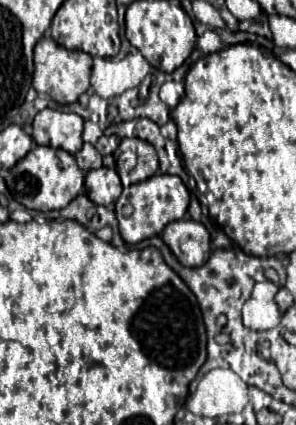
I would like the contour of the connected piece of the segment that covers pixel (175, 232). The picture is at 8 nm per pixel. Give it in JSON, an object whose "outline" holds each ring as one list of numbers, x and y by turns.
{"outline":[[176,220,176,222,168,224,168,226,164,228,164,232,162,232,162,240,170,246,170,250,174,252,174,256,176,256,182,264,186,264,186,262,184,262,184,254,182,254,182,250,180,250,180,242,182,242,182,240,188,240,188,238,198,240,198,242,202,244,206,256,212,252,212,250,210,250,210,234,208,234,208,230,204,228,204,224,200,224,200,222,194,222,194,220]]}

